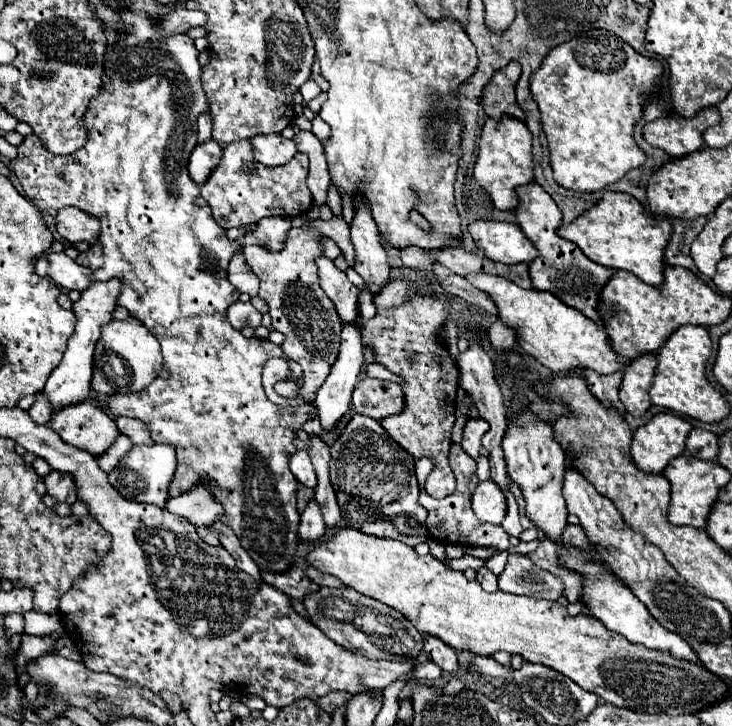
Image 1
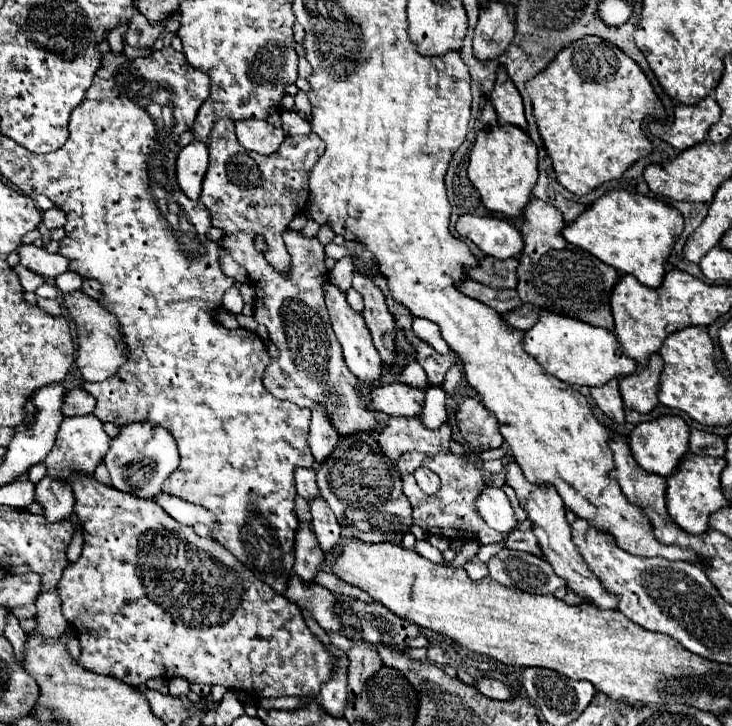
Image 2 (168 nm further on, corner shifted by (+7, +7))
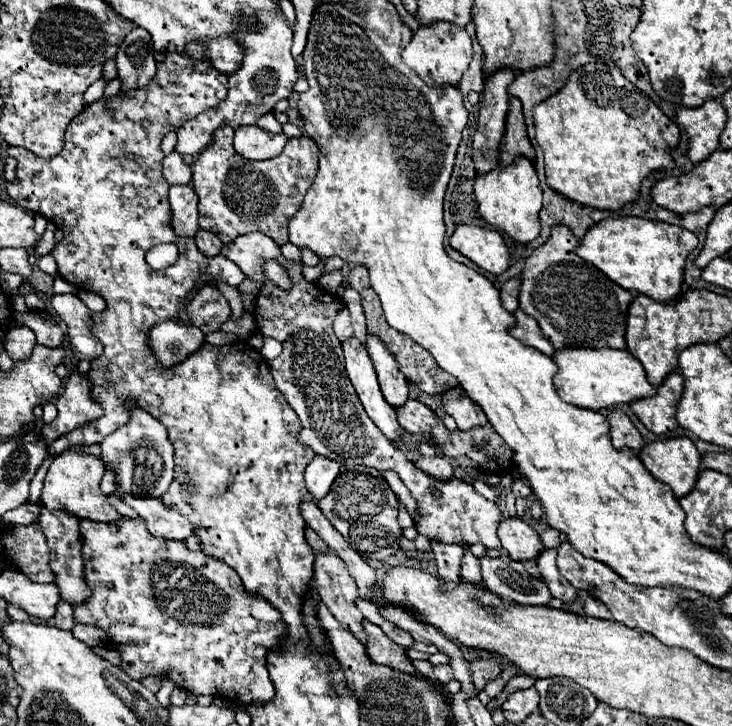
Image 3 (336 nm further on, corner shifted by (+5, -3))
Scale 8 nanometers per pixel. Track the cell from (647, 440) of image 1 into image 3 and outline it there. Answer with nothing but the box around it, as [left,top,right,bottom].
[640,437,700,499]

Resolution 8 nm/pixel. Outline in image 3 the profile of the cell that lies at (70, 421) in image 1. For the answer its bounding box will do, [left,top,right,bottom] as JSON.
[40,451,122,523]

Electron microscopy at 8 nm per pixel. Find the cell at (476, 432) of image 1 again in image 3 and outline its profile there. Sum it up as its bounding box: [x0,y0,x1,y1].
[442,387,488,431]

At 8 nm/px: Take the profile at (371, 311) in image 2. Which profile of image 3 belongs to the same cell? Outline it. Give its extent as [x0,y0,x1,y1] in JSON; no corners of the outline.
[368,335,408,409]

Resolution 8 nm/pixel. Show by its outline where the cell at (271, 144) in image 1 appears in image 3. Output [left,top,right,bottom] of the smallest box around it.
[234,125,288,159]

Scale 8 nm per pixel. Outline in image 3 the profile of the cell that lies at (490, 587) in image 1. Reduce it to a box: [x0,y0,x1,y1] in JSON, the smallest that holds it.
[460,543,482,583]

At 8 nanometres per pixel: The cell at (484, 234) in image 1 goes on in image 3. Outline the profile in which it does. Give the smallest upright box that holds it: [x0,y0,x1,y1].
[448,225,508,275]

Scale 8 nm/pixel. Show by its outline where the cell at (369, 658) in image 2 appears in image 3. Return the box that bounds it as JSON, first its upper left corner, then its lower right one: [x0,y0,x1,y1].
[314,553,364,643]

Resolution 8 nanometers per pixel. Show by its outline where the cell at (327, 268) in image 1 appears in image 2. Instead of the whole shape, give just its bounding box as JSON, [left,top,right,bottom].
[322,281,382,381]

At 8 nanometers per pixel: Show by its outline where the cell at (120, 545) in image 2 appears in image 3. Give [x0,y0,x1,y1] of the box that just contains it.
[74,519,286,705]

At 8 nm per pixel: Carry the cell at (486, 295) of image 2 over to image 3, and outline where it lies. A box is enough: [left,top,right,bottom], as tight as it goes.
[512,309,556,357]

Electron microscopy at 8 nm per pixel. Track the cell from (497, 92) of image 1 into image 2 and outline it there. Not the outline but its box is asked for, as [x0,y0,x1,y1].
[488,67,528,131]

